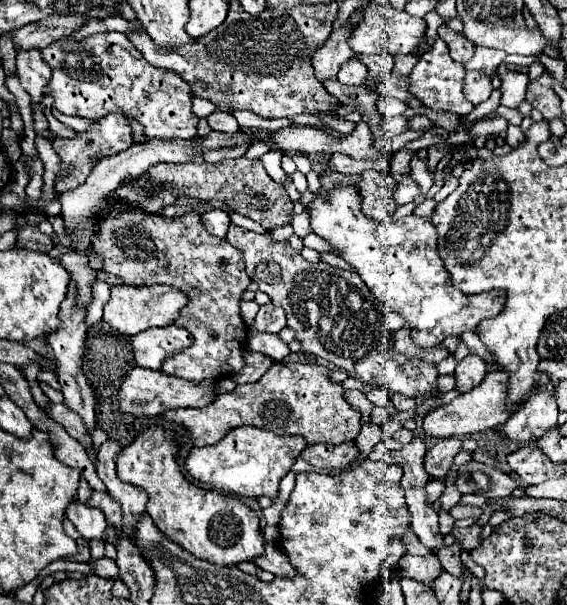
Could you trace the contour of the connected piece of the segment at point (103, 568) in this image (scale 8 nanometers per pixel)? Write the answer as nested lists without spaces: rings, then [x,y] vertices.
[[[89,559],[89,565],[93,567],[93,571],[99,577],[111,577],[111,579],[119,579],[119,571],[117,571],[117,563],[113,559]]]

